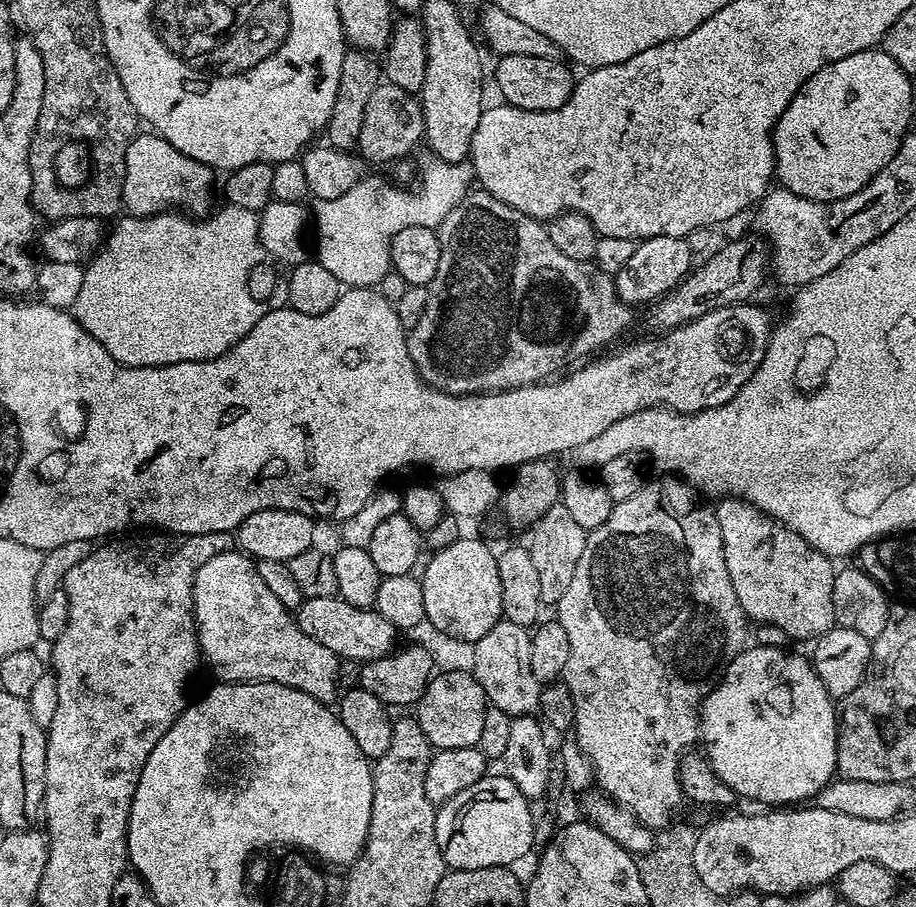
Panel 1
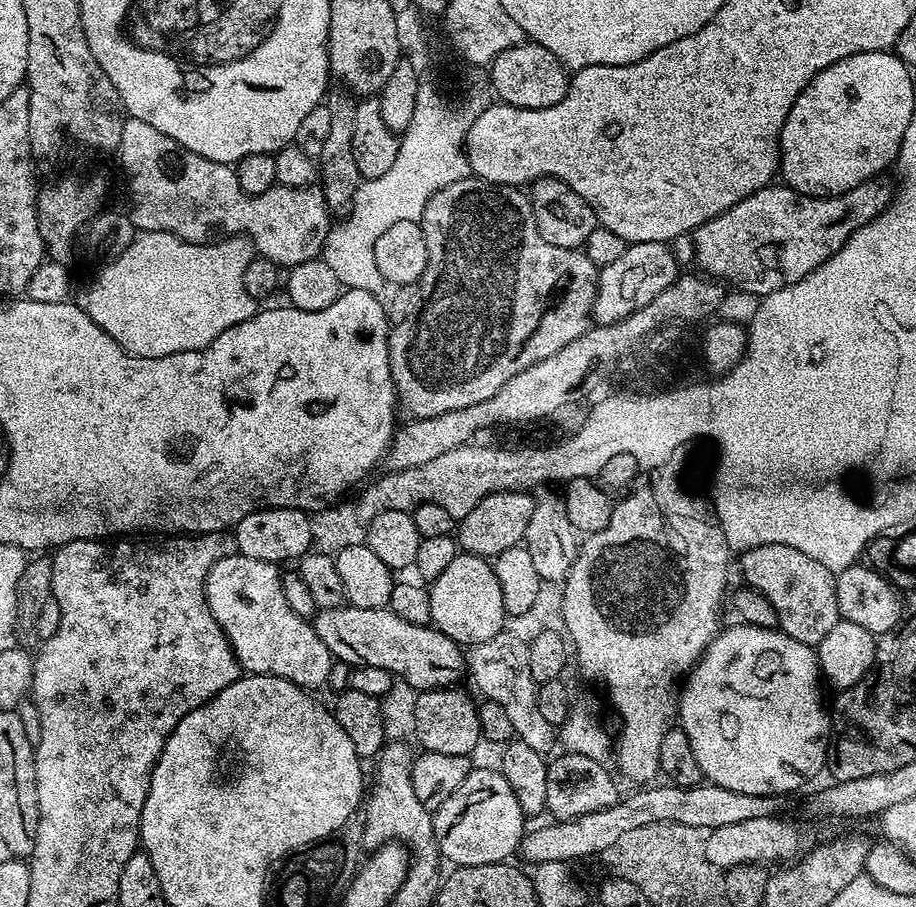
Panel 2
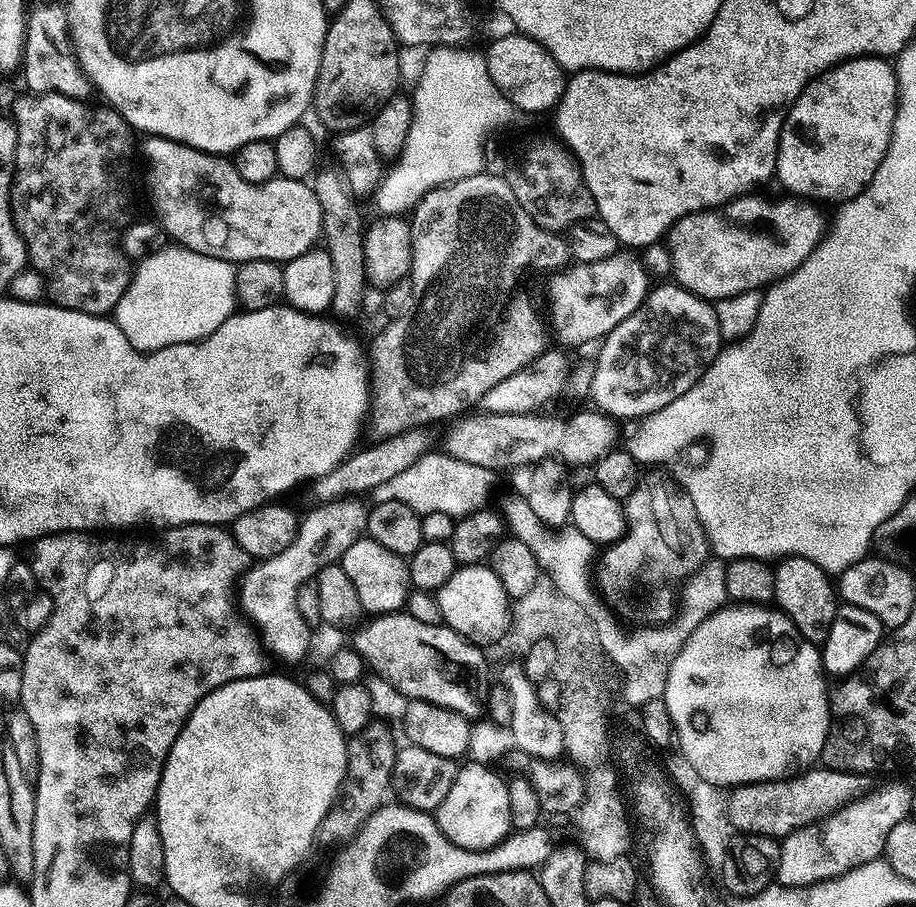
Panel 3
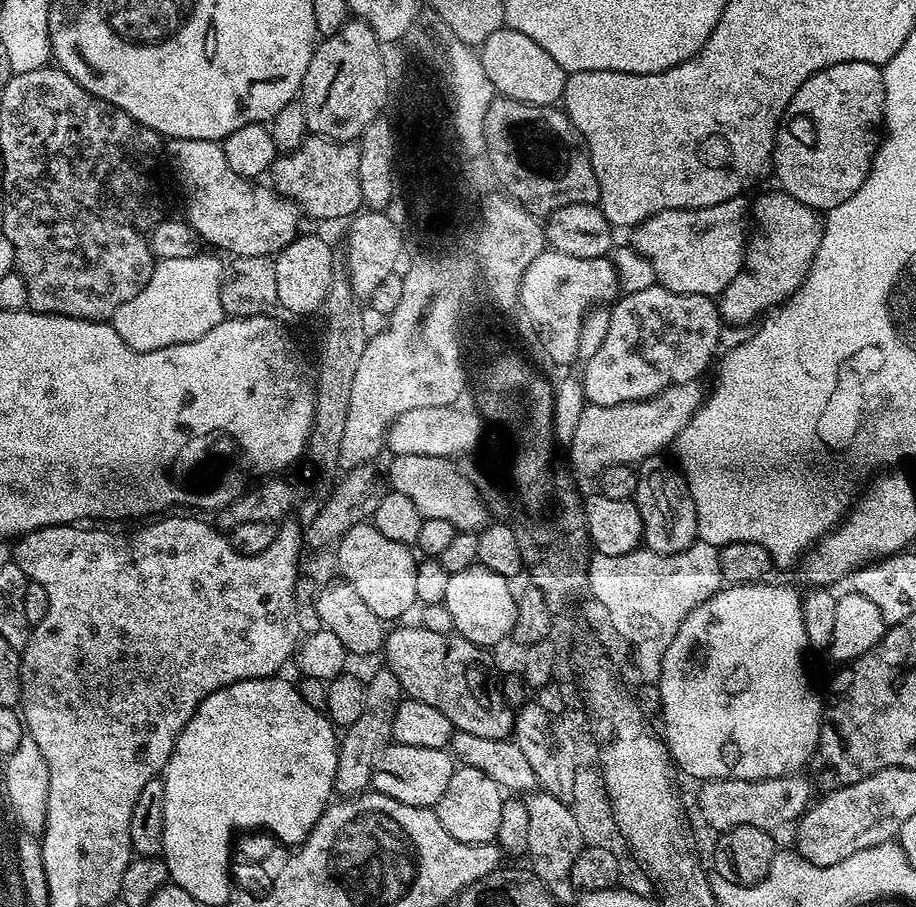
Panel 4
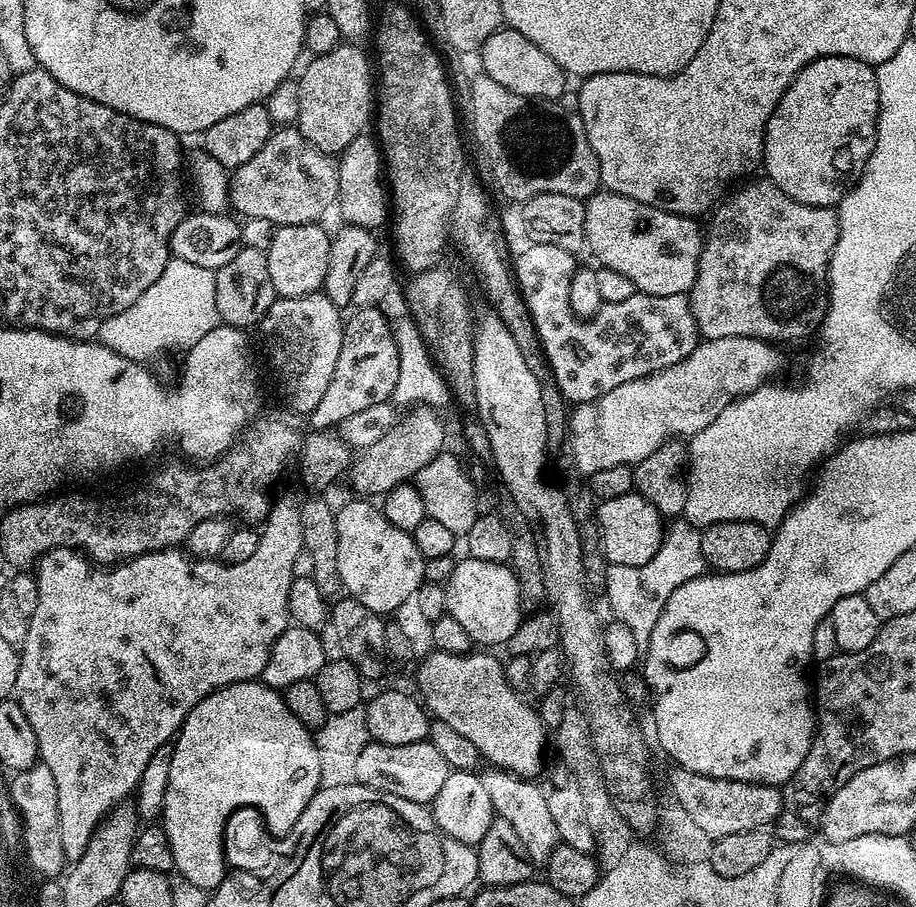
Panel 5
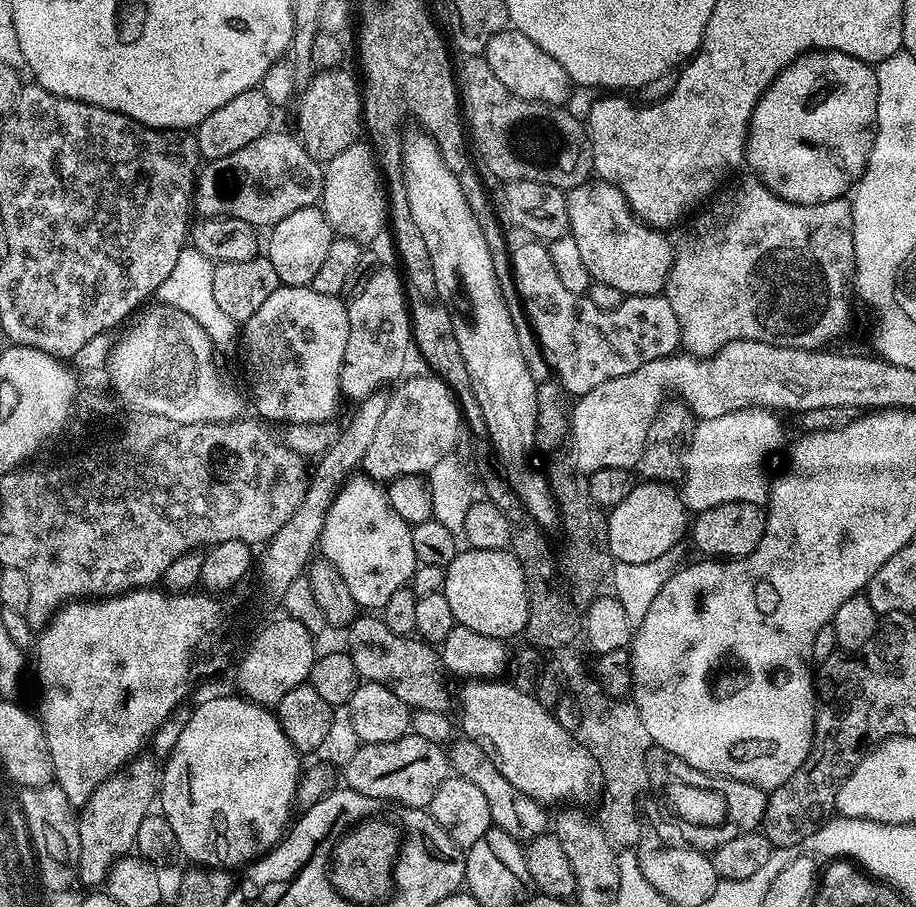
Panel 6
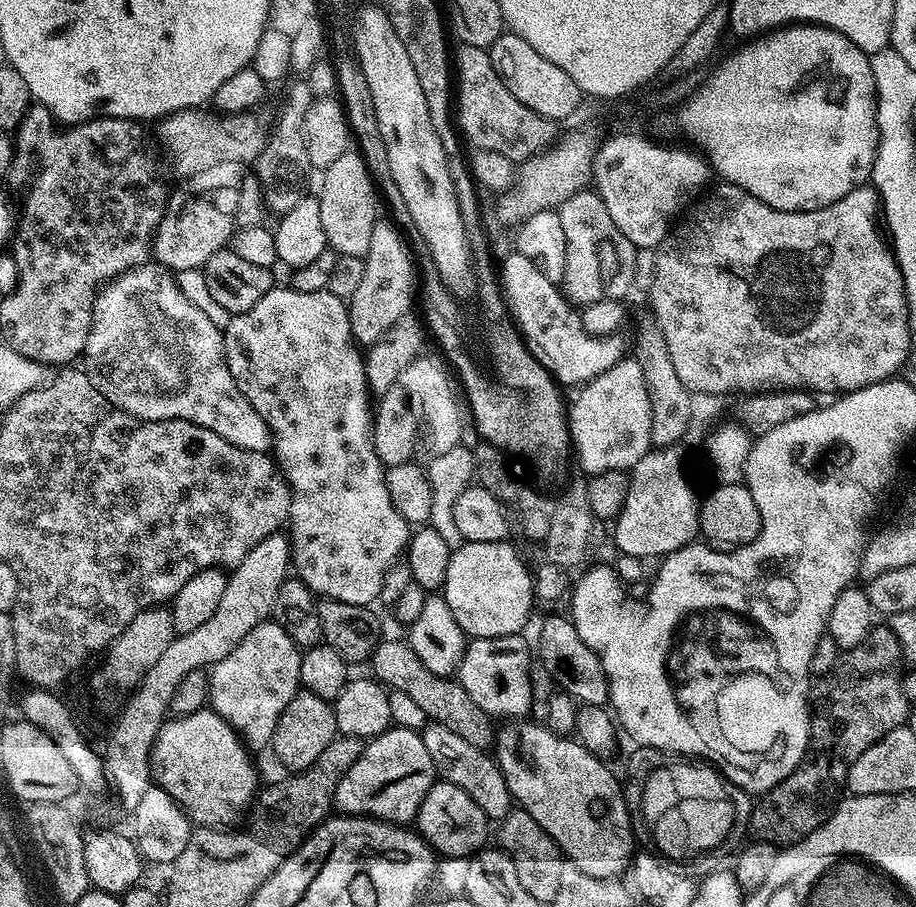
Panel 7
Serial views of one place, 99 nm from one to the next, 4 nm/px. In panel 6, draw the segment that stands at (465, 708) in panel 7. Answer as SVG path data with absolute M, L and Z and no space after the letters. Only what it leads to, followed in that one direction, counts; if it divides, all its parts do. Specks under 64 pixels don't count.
M360 614L346 629L348 657L354 662L361 681L386 686L409 709L430 710L447 713L448 688L444 685L445 669L442 667L437 649L419 639L391 633L376 614Z

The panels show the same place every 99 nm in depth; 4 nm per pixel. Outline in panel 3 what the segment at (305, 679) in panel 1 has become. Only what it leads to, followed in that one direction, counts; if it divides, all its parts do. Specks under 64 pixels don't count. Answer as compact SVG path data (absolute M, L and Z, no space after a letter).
M333 498L329 504L320 504L317 508L312 508L309 510L305 516L299 521L298 527L296 529L296 537L294 542L290 542L290 546L286 546L286 550L282 550L282 554L274 554L269 560L261 560L255 566L249 567L248 571L244 574L241 584L238 588L238 600L246 613L247 619L251 621L253 625L258 629L259 635L262 637L263 643L276 654L277 658L280 660L300 660L308 652L308 647L312 644L312 632L313 629L306 622L306 618L302 618L302 613L298 610L298 590L303 586L307 580L315 580L316 575L320 573L326 566L337 563L344 555L346 550L350 550L350 546L354 546L354 542L361 539L365 535L366 529L368 527L368 509L369 505L367 503L363 504L363 499L360 498Z

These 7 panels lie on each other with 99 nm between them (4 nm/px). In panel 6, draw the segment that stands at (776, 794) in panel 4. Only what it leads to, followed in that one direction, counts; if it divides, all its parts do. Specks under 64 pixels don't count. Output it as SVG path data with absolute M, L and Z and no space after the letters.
M648 748L645 752L646 774L649 785L667 785L670 778L677 784L698 786L706 790L714 790L724 799L724 820L721 824L712 824L709 828L696 830L690 839L692 848L699 852L711 854L715 848L722 846L722 842L730 842L730 838L738 838L738 834L757 831L764 823L764 811L768 801L768 792L761 785L742 782L730 776L709 774L703 768L690 766L687 760L678 758L665 748Z

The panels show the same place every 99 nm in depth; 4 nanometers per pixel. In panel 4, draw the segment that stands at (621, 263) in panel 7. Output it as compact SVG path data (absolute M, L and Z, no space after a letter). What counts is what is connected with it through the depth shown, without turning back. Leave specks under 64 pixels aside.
M743 195L709 208L667 208L646 218L631 229L635 255L641 257L654 270L656 284L671 292L699 294L719 297L724 287L743 269L746 251L746 231L744 223L750 220L750 204Z

